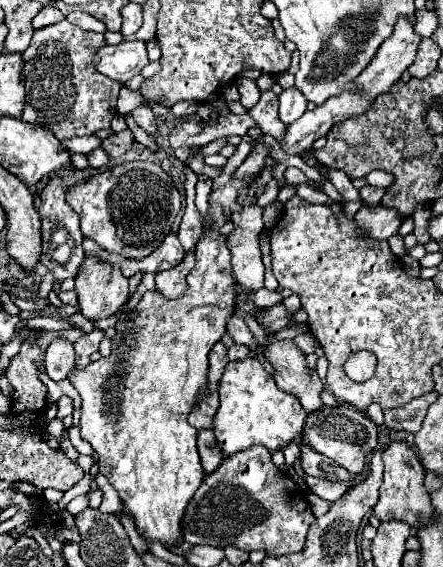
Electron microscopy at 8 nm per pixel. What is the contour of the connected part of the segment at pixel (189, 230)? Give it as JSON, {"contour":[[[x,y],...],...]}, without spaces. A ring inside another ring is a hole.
{"contour":[[[183,164],[186,176],[184,190],[185,196],[185,212],[183,212],[183,220],[179,226],[179,240],[185,248],[185,252],[193,250],[201,232],[203,232],[203,218],[199,214],[199,210],[195,208],[195,186],[198,182],[198,175],[195,174],[187,164]]]}

